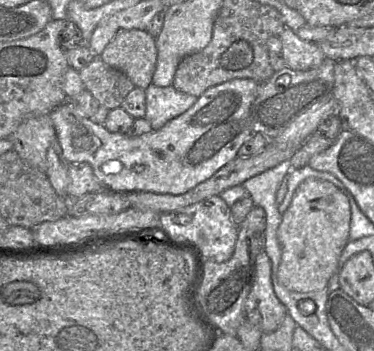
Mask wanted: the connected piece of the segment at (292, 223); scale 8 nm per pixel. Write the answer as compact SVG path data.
M307 178L297 188L277 230L281 245L278 282L285 288L307 293L328 287L343 249L349 241L351 208L348 198L332 183Z

